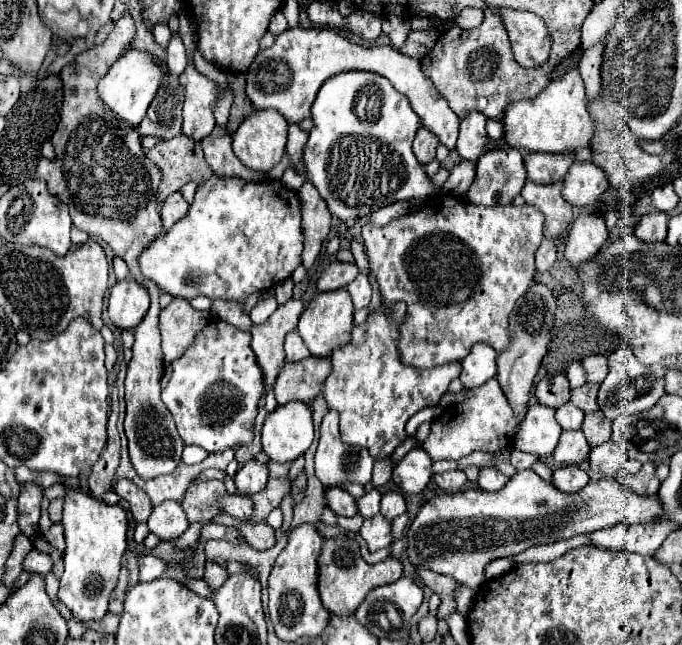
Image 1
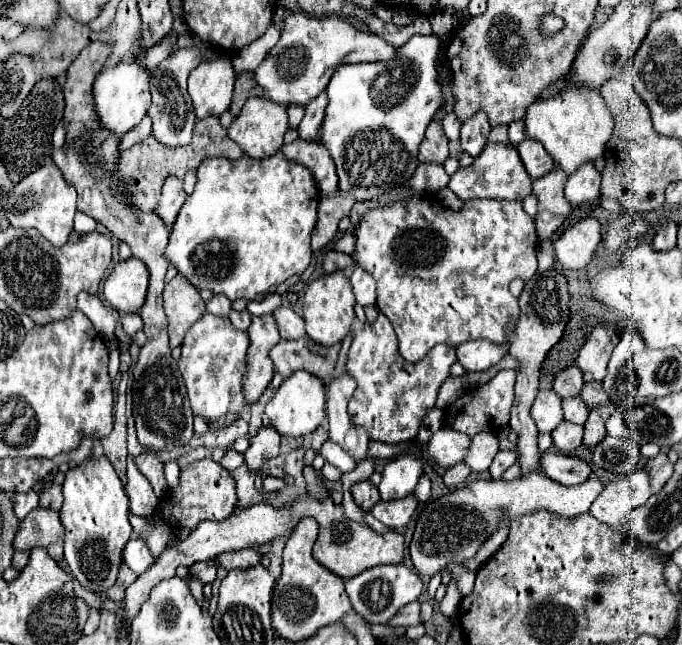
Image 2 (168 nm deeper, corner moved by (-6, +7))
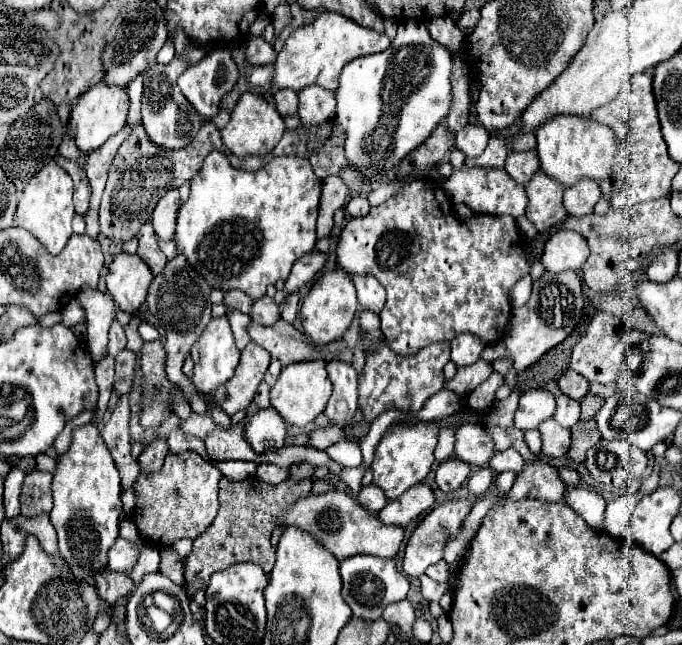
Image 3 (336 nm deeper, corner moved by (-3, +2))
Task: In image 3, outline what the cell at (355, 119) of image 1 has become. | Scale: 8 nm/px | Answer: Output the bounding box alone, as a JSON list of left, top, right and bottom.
[335,22,453,184]

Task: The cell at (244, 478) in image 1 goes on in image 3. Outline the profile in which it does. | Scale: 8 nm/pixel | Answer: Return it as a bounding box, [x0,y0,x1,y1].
[245,408,285,454]

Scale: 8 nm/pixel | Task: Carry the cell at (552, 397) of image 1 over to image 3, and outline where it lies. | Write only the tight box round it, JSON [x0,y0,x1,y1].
[559,370,589,400]

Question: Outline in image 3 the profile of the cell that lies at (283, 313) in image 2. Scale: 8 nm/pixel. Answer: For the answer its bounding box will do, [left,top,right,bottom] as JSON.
[251,298,281,326]

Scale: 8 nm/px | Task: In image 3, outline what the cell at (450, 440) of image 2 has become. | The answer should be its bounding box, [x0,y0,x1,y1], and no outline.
[453,424,493,466]

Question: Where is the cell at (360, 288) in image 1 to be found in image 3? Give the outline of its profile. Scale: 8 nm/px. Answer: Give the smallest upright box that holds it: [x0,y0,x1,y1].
[351,276,385,314]

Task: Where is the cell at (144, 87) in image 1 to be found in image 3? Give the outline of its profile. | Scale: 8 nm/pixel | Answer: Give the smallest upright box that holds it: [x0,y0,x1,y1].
[71,82,129,152]

